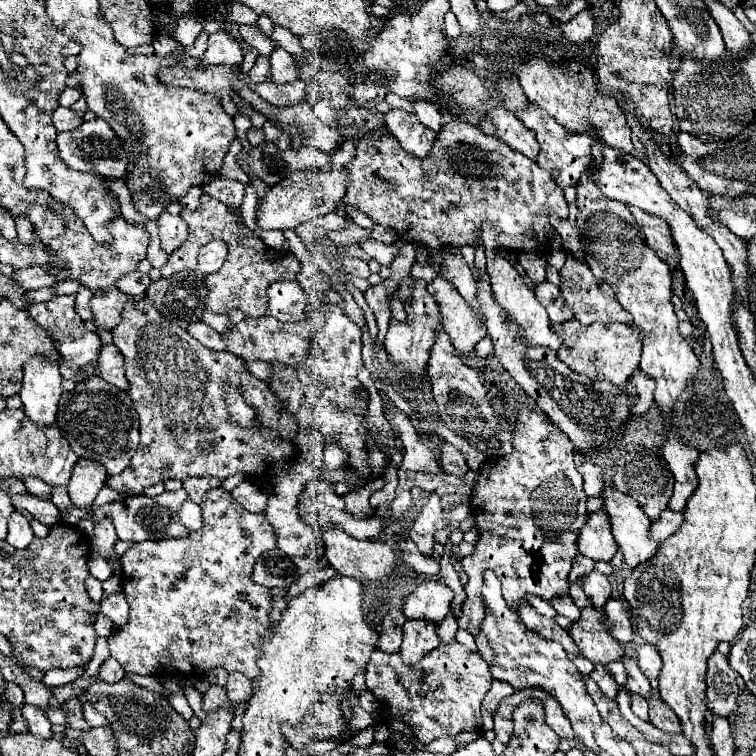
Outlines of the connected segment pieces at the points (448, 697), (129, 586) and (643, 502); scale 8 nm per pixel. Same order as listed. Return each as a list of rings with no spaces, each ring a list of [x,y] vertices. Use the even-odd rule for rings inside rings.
[[[451,642],[451,644],[443,644],[437,646],[437,650],[429,652],[425,658],[421,658],[421,662],[413,664],[413,666],[405,666],[401,662],[399,654],[385,654],[381,650],[375,650],[371,654],[369,666],[365,668],[365,686],[367,690],[373,692],[373,696],[377,698],[379,706],[379,720],[389,728],[389,730],[399,730],[401,734],[409,736],[413,744],[427,744],[435,738],[441,736],[457,736],[461,732],[479,732],[481,730],[481,702],[485,698],[485,694],[491,688],[491,674],[487,668],[487,662],[477,654],[477,652],[469,652],[463,644],[459,642]]]
[[[221,486],[209,490],[201,510],[201,530],[189,532],[185,538],[139,542],[121,556],[123,588],[129,602],[129,622],[108,638],[108,647],[111,656],[123,666],[123,670],[133,674],[203,674],[209,668],[221,666],[229,674],[241,672],[247,678],[257,680],[257,674],[261,674],[257,670],[257,642],[271,624],[271,594],[269,588],[257,586],[251,580],[251,572],[257,556],[275,548],[277,538],[265,514],[249,514],[241,504],[235,502],[231,492],[223,490]]]
[[[625,444],[625,446],[621,446],[619,468],[615,468],[617,472],[613,474],[613,482],[615,482],[617,490],[621,490],[621,492],[629,494],[631,498],[635,498],[651,520],[657,520],[659,514],[668,507],[675,480],[669,466],[665,466],[665,460],[661,458],[661,444],[647,446],[647,448],[653,450],[653,452],[643,452],[645,450],[643,444]]]

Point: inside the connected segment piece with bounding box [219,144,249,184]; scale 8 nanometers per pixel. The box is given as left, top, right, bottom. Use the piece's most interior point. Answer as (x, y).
(230, 170)

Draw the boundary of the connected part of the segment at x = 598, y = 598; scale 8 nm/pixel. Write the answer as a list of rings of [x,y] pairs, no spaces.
[[[593,570],[593,572],[585,574],[585,576],[581,576],[581,580],[583,580],[585,596],[593,602],[593,606],[597,610],[601,610],[603,604],[611,598],[611,584],[609,584],[607,576],[603,576],[601,572]]]

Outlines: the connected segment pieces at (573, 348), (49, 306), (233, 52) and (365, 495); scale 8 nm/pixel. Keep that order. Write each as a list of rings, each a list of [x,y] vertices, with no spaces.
[[[577,320],[553,324],[553,332],[563,340],[557,350],[557,358],[565,362],[573,372],[585,374],[595,380],[607,380],[615,386],[625,386],[627,378],[639,368],[641,336],[639,330],[627,324],[593,324],[581,326]]]
[[[55,296],[49,302],[41,302],[41,304],[31,304],[27,310],[29,314],[37,320],[39,326],[43,326],[47,330],[47,334],[55,340],[57,350],[63,356],[61,362],[61,376],[67,380],[75,380],[75,382],[83,382],[83,378],[79,378],[79,370],[87,364],[87,362],[95,362],[97,354],[101,352],[101,338],[87,330],[83,320],[77,316],[75,312],[75,296]]]
[[[225,30],[209,34],[209,48],[203,54],[203,64],[229,64],[237,66],[243,62],[241,44]]]
[[[369,486],[361,488],[357,494],[345,494],[345,512],[353,514],[355,518],[367,518],[373,510],[369,506],[369,496],[371,496]]]

